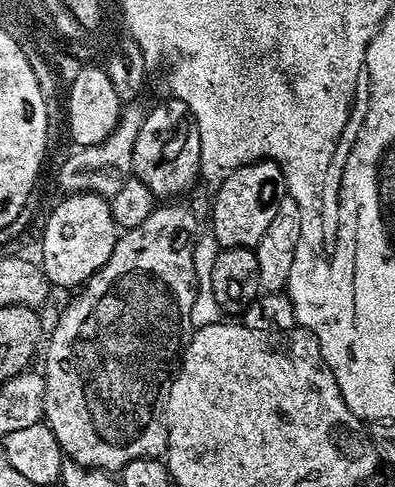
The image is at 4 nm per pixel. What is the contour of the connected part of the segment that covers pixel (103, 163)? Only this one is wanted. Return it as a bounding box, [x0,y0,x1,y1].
[59,102,145,198]

